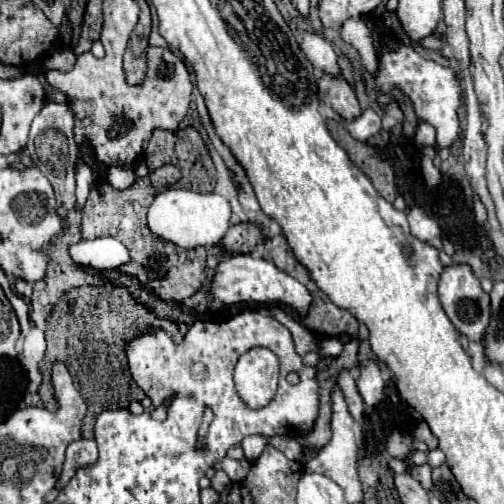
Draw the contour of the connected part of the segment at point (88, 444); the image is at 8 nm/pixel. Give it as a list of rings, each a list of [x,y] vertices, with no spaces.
[[[79,439],[79,441],[73,441],[69,447],[67,447],[67,453],[65,453],[65,463],[63,463],[63,471],[61,471],[61,477],[57,481],[57,487],[63,489],[65,483],[75,475],[75,471],[79,467],[85,467],[85,465],[91,465],[95,463],[97,459],[97,443],[93,439]]]

